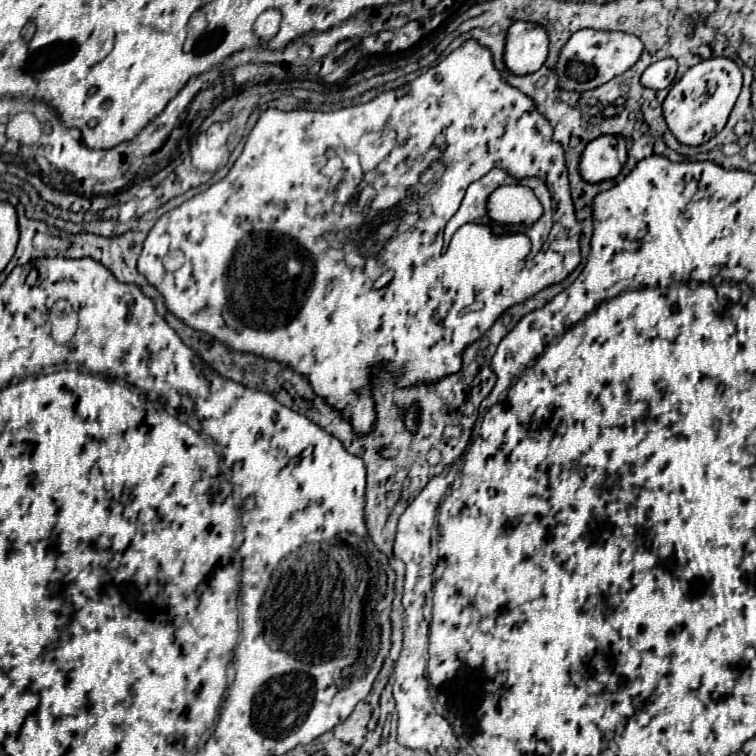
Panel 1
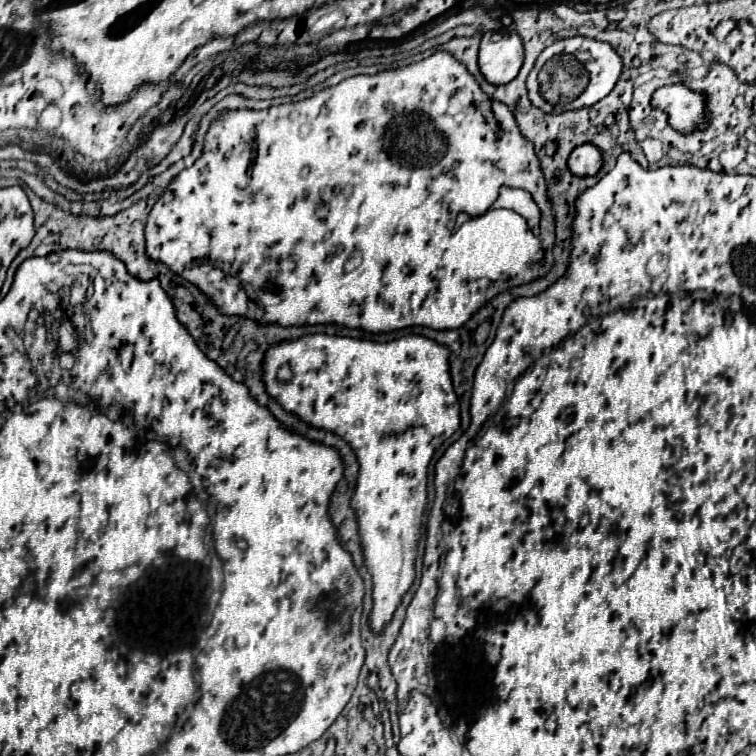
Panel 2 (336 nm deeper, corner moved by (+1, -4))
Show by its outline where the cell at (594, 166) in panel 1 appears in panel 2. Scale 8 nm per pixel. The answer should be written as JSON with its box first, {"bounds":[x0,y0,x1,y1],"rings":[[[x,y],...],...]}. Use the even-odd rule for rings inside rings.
{"bounds":[569,143,603,177],"rings":[[[585,143],[585,145],[579,145],[571,151],[569,155],[569,171],[573,175],[579,175],[579,177],[585,177],[585,175],[595,175],[601,165],[603,165],[603,159],[601,159],[601,151],[591,145],[591,143]]]}

